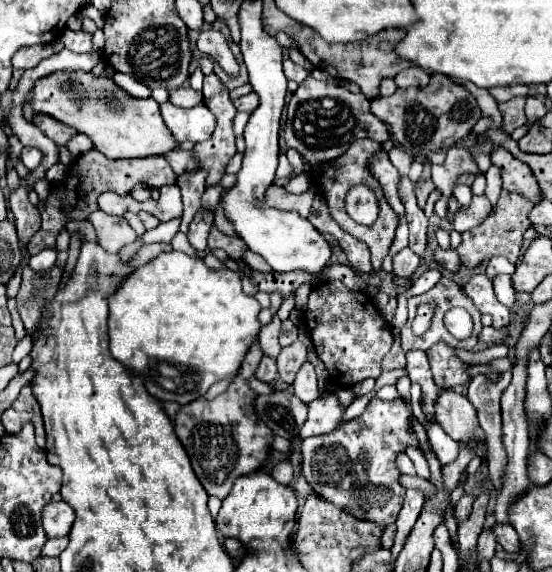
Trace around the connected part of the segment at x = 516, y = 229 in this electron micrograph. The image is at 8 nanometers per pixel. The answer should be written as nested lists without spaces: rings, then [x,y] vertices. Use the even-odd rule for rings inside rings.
[[[502,191],[500,199],[498,199],[498,207],[494,213],[490,213],[478,227],[464,231],[462,233],[462,243],[457,248],[460,255],[460,261],[464,267],[476,267],[480,265],[484,259],[490,259],[494,255],[504,255],[510,263],[516,263],[520,259],[520,249],[522,249],[522,235],[524,231],[530,227],[528,221],[528,213],[534,205],[518,195],[518,193],[510,193],[510,191]]]

